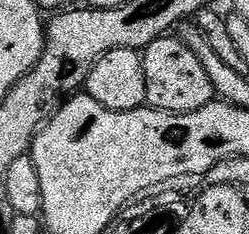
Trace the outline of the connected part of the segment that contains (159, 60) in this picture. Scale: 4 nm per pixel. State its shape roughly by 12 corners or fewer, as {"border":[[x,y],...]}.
{"border":[[177,35],[141,53],[148,108],[194,113],[214,100],[207,71]]}

